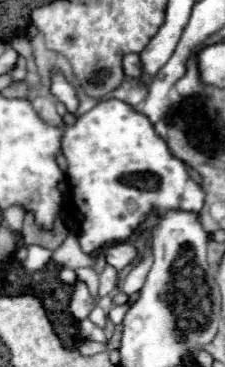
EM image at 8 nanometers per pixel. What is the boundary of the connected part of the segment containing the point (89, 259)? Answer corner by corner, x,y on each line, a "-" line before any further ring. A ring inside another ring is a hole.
69,234
65,238
65,242
53,252
51,260
63,268
71,268
71,270
77,270
81,266
91,266
93,264
93,256
85,254
77,242
77,236

